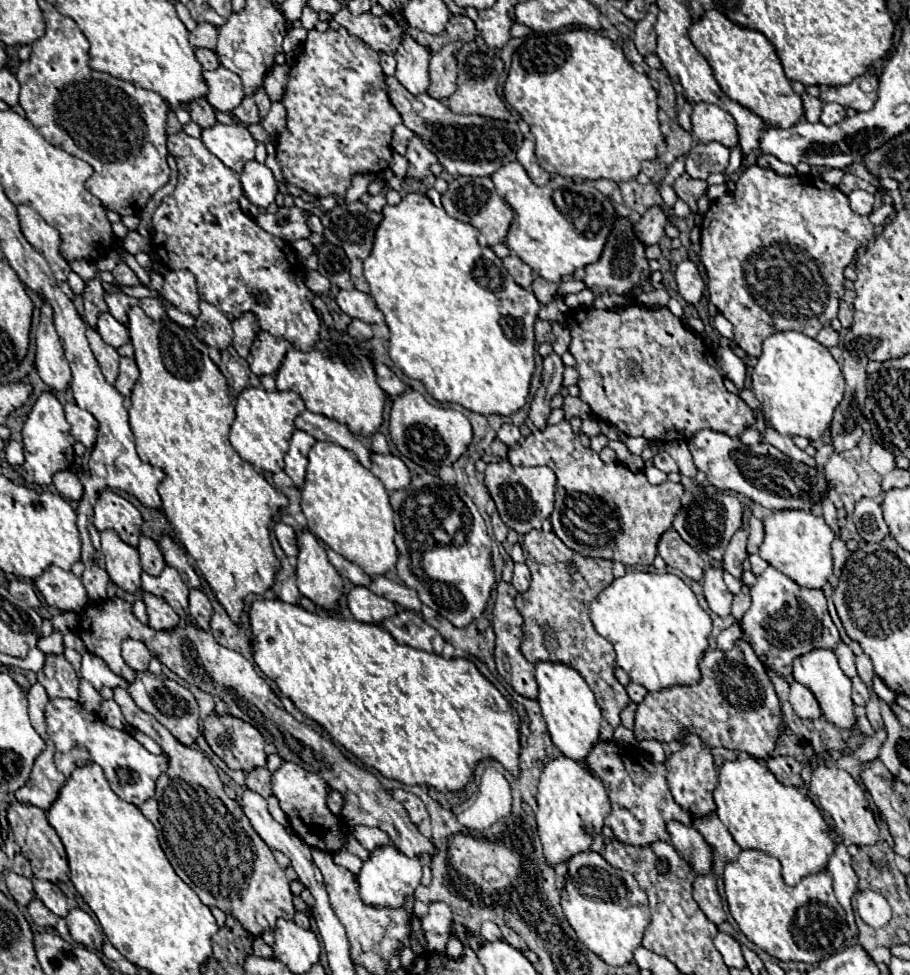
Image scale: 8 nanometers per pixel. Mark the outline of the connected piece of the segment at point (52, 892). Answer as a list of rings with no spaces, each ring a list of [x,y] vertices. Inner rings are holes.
[[[32,878],[34,882],[34,892],[36,892],[36,898],[40,898],[56,916],[60,918],[66,918],[68,916],[68,904],[66,904],[66,896],[64,892],[48,882],[48,880],[38,880],[38,878]]]

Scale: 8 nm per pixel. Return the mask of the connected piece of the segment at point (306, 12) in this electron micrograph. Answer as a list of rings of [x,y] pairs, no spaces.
[[[308,4],[302,8],[302,18],[300,18],[300,22],[302,22],[302,26],[306,28],[306,30],[310,30],[310,28],[314,28],[316,24],[318,24],[318,12],[314,12]]]

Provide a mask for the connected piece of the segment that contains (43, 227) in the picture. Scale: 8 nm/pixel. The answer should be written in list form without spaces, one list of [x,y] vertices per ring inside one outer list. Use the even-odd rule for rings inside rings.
[[[18,206],[18,216],[20,216],[20,226],[22,226],[24,238],[32,244],[34,250],[38,250],[46,258],[58,284],[62,284],[66,280],[66,270],[70,270],[70,266],[60,254],[62,240],[60,240],[58,230],[52,228],[50,224],[46,224],[40,218],[40,214],[36,210],[32,210],[30,206]]]

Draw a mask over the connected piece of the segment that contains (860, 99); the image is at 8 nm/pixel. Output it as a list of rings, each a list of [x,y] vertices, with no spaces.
[[[862,74],[846,86],[830,86],[828,90],[820,92],[822,102],[836,102],[844,108],[854,108],[858,112],[872,110],[874,102],[878,100],[878,76]]]

